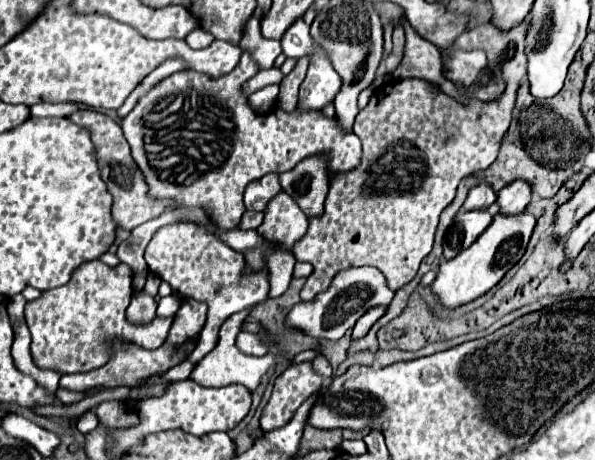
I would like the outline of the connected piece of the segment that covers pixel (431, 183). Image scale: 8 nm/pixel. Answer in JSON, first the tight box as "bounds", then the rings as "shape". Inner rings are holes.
{"bounds":[294,20,528,302],"shape":[[[528,20],[510,28],[508,32],[496,28],[492,22],[474,26],[466,30],[458,40],[456,48],[462,50],[484,50],[488,54],[488,68],[484,72],[484,82],[490,76],[506,80],[506,90],[498,102],[480,102],[470,98],[470,104],[460,104],[458,100],[436,92],[430,82],[420,78],[408,78],[398,82],[388,82],[374,90],[368,106],[360,110],[352,132],[362,140],[362,164],[350,172],[336,174],[330,182],[330,192],[326,196],[324,214],[320,218],[310,218],[308,232],[294,246],[296,260],[306,260],[314,266],[314,272],[306,280],[300,300],[308,302],[316,294],[324,292],[340,270],[356,266],[374,266],[386,274],[388,286],[396,292],[406,286],[418,272],[424,256],[430,254],[434,232],[438,226],[440,212],[454,200],[456,188],[462,178],[486,170],[498,156],[500,140],[512,122],[512,108],[516,100],[518,82],[526,76],[526,32]]]}

